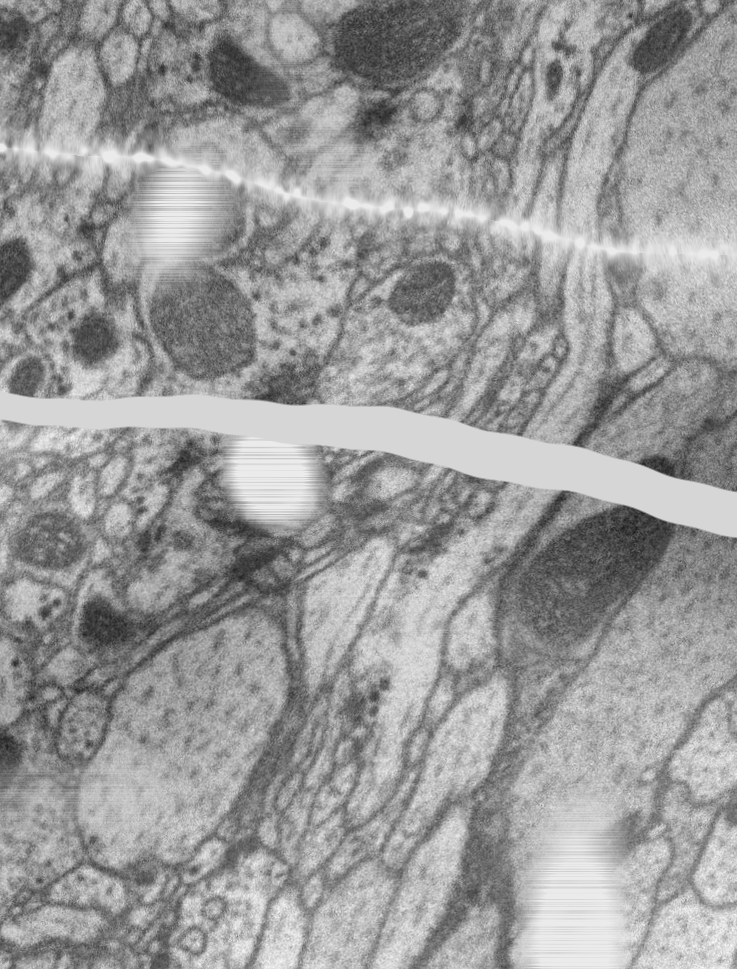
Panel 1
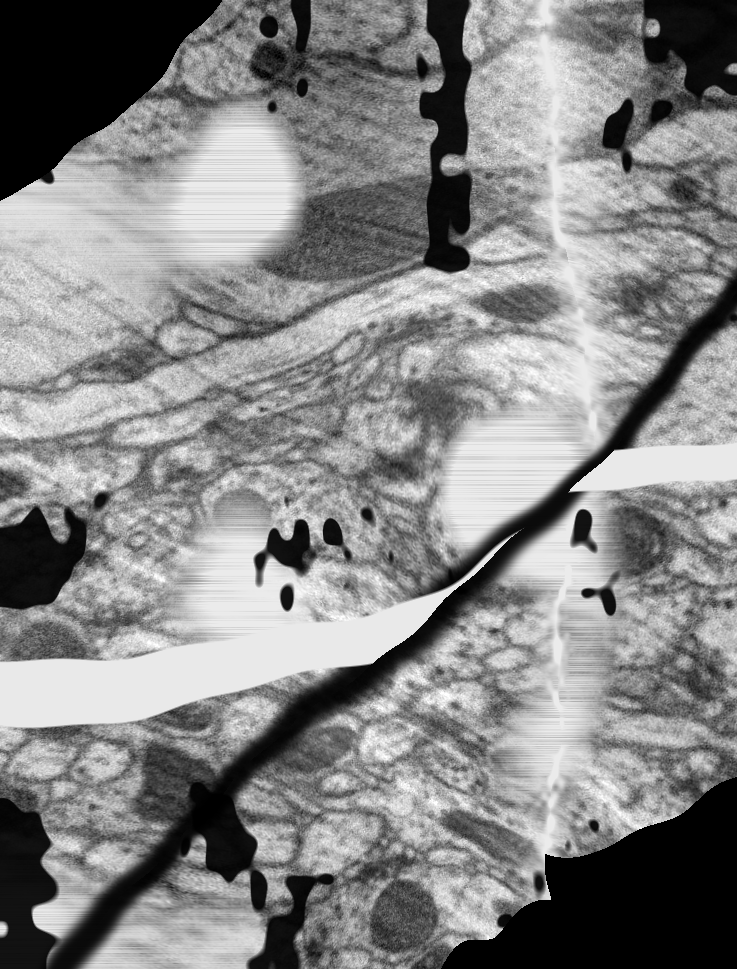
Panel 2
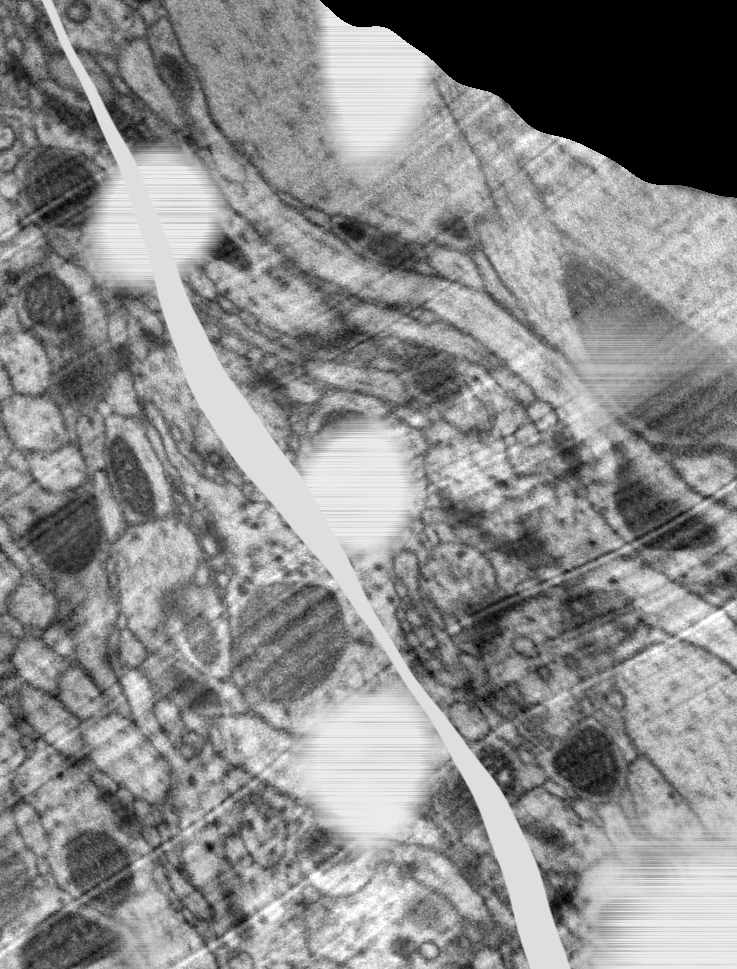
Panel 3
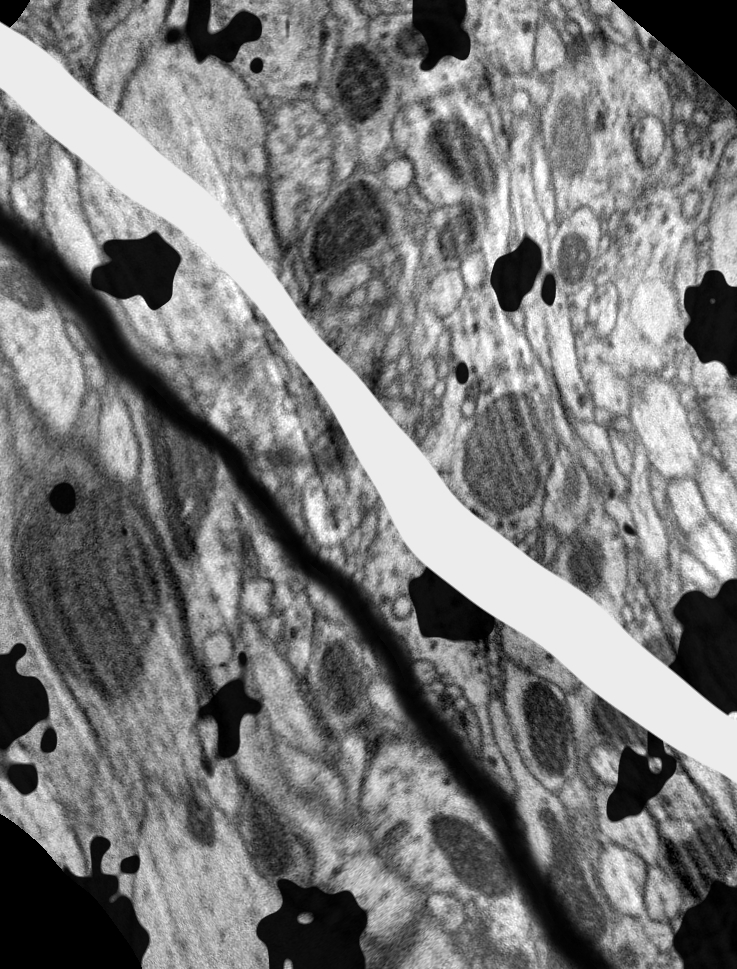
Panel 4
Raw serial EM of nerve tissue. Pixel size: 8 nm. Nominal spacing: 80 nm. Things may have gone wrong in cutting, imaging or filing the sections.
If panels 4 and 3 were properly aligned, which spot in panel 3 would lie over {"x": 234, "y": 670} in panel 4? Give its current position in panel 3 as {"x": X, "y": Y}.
{"x": 530, "y": 361}

